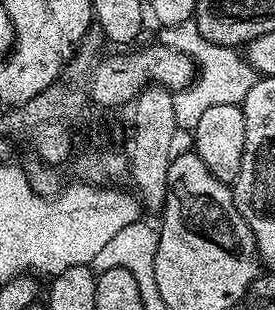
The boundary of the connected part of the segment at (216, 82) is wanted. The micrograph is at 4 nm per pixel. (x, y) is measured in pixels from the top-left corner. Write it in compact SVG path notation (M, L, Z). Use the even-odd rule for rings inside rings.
M193 19L174 28L162 27L160 31L160 43L189 56L196 68L196 76L190 84L185 89L173 92L175 122L178 129L192 130L199 118L203 118L207 106L240 105L247 98L247 90L251 90L251 86L257 84L259 73L243 59L242 53L235 48L207 42L207 38L199 34L199 28Z

